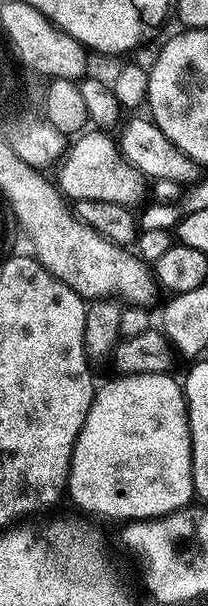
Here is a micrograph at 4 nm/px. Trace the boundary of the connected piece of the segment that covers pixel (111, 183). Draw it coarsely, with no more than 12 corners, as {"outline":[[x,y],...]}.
{"outline":[[114,139],[70,141],[57,187],[68,201],[135,205],[145,177]]}

